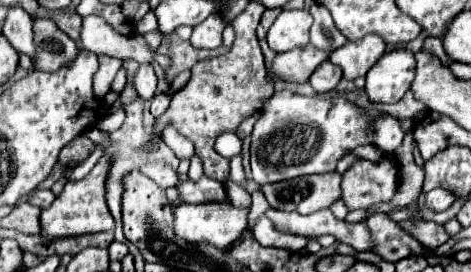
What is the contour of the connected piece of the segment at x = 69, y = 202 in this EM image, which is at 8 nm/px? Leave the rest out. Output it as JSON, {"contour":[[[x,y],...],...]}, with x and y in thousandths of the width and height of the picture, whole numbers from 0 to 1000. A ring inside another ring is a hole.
{"contour":[[[219,570],[210,599],[189,629],[185,651],[168,665],[142,665],[130,717],[113,739],[104,768],[87,776],[87,864],[91,879],[121,879],[121,871],[151,871],[151,864],[185,864],[210,849],[240,849],[244,813],[231,783],[227,732],[223,732],[223,680],[231,651],[240,577]]]}

